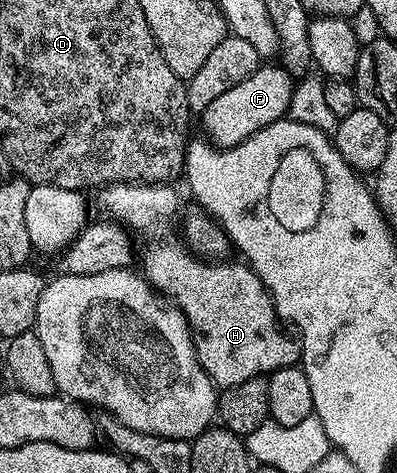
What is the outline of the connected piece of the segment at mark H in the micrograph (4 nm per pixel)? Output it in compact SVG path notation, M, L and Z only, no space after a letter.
M112 183L101 188L100 195L102 207L110 214L107 216L111 220L121 223L139 240L146 239L146 244L143 247L141 244L140 247L140 274L159 296L166 297L166 294L170 294L174 298L171 299L173 306L188 321L198 360L208 377L215 387L225 389L240 385L249 378L269 376L276 369L295 366L302 358L299 340L282 332L283 324L274 311L274 303L260 277L256 277L254 270L247 267L245 262L207 261L186 246L183 236L176 230L176 220L179 218L178 195L172 188L173 186L164 183Z

